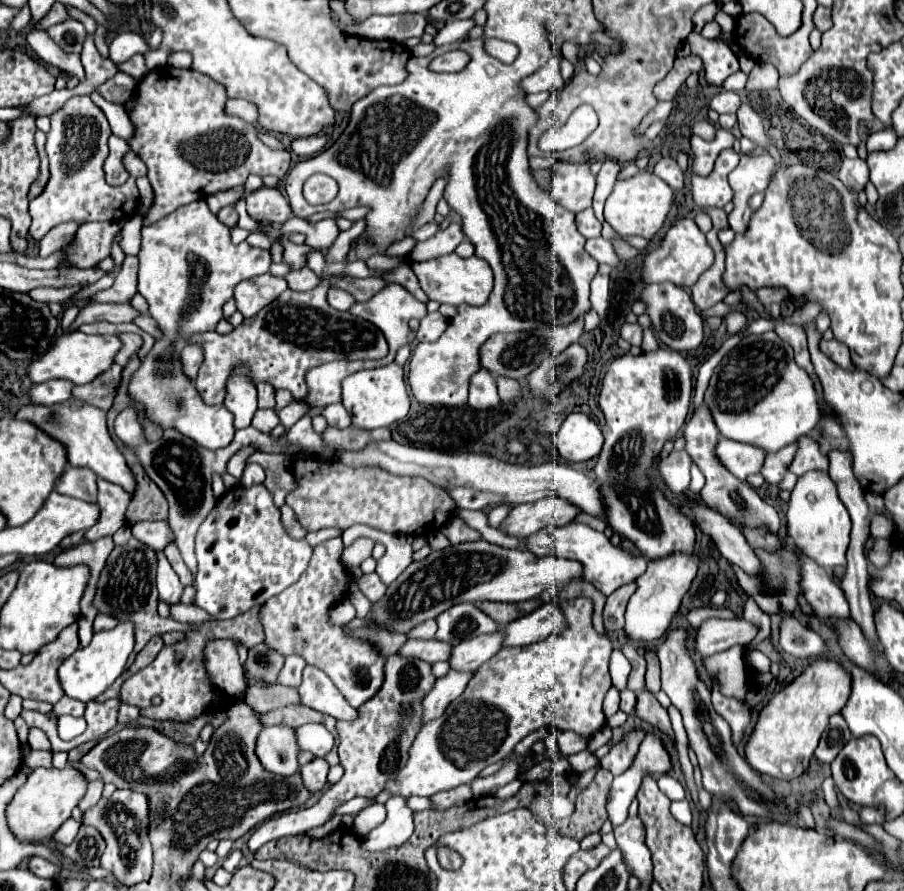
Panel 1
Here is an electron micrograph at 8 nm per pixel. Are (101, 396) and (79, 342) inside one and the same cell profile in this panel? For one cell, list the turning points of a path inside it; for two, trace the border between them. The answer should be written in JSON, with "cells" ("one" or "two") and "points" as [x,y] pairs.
{"cells":"two","points":[[75,385],[81,386],[88,384],[88,382],[93,382],[94,378],[98,377],[98,374],[109,370],[110,366],[115,363]]}

